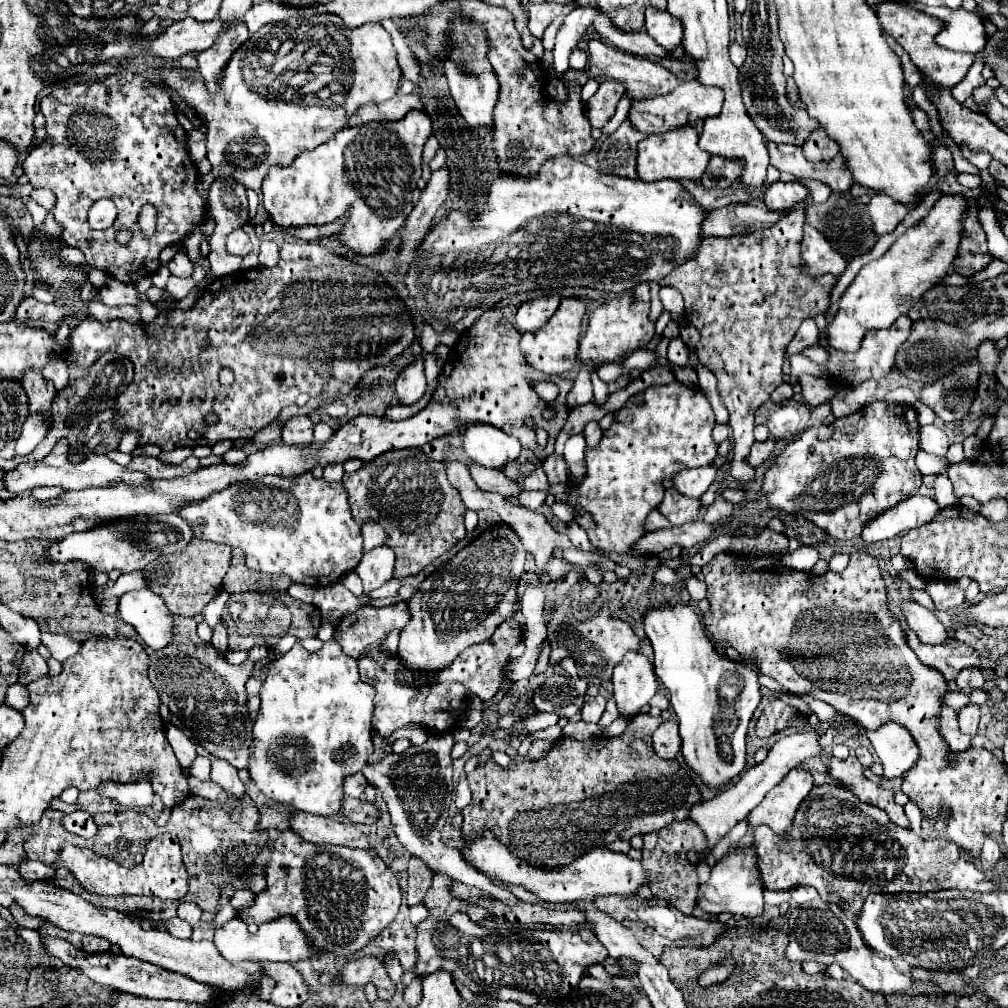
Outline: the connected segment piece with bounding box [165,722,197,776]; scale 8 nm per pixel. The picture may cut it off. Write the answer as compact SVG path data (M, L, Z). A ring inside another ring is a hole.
M171 722L165 724L165 734L167 734L167 740L169 740L169 744L171 744L171 748L173 748L177 760L181 764L181 768L183 768L183 776L189 776L187 768L189 768L191 760L197 756L195 744L177 726L173 726Z

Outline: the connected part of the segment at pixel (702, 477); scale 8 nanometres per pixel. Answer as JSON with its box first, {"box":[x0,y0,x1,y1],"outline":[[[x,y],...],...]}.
{"box":[673,466,715,498],"outline":[[[703,466],[695,470],[683,470],[673,476],[673,488],[687,498],[701,498],[715,480],[715,466]]]}

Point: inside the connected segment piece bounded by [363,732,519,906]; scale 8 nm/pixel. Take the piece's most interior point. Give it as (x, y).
(416, 784)

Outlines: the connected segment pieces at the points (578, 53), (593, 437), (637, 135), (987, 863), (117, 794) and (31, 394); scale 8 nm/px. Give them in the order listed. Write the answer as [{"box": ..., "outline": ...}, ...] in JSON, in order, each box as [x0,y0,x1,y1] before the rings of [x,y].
[{"box":[569,48,587,70],"outline":[[[575,48],[573,54],[571,54],[571,62],[569,64],[571,64],[573,70],[585,70],[585,66],[587,66],[587,52],[581,50],[581,48]]]},{"box":[585,422,601,446],"outline":[[[589,422],[585,426],[585,438],[587,438],[587,446],[595,446],[599,440],[601,440],[601,428],[599,428],[599,422]]]},{"box":[597,122,647,178],"outline":[[[623,122],[607,140],[601,142],[597,152],[599,166],[603,166],[605,174],[623,176],[623,178],[639,178],[637,176],[637,144],[647,134],[631,128],[629,122]]]},{"box":[981,836,1001,868],"outline":[[[985,836],[985,842],[983,842],[983,850],[981,850],[981,864],[983,868],[991,868],[1001,856],[999,856],[999,844],[997,840],[993,840],[991,836]]]},{"box":[97,780,155,810],"outline":[[[139,780],[139,782],[131,782],[131,784],[107,782],[97,788],[97,794],[111,798],[125,808],[135,808],[135,810],[149,808],[153,802],[153,796],[155,796],[155,792],[147,780]]]},{"box":[23,372,57,430],"outline":[[[27,372],[27,376],[23,376],[23,390],[27,394],[27,406],[29,406],[29,414],[43,414],[45,426],[51,430],[53,428],[53,412],[51,412],[51,404],[53,398],[57,394],[53,382],[45,380],[41,372]]]}]

